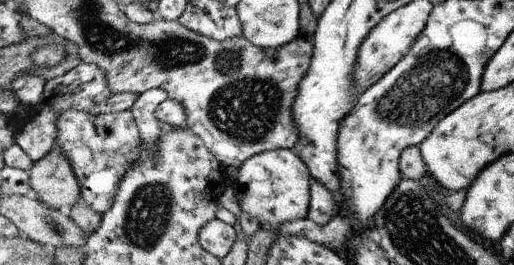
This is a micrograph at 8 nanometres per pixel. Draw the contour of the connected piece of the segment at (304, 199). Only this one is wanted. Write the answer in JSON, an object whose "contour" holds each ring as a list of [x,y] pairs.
{"contour":[[[279,147],[275,151],[263,151],[243,163],[233,184],[241,213],[247,213],[259,221],[260,227],[280,226],[307,218],[313,177],[307,163],[294,149]]]}

